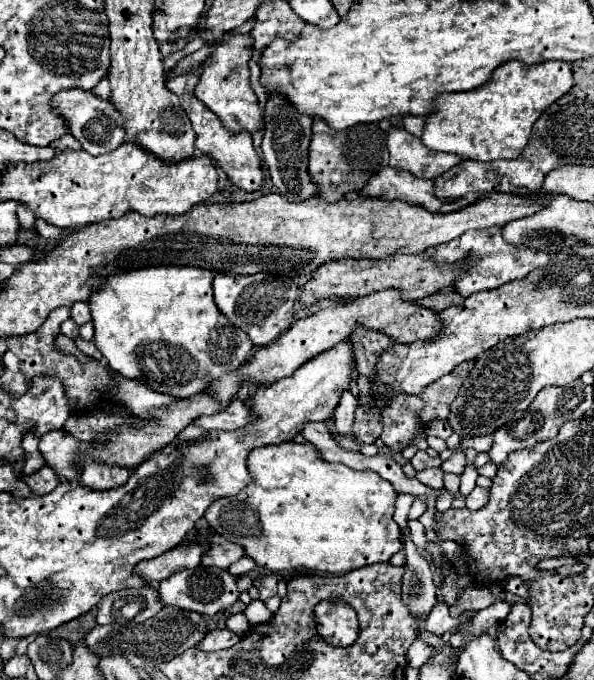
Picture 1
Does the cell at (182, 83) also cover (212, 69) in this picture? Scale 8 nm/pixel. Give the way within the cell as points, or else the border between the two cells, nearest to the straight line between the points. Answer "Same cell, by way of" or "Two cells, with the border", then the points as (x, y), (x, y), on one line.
Two cells, with the border (202, 67), (202, 76), (195, 88), (194, 95), (211, 112), (215, 113), (215, 116), (221, 120), (223, 125)

